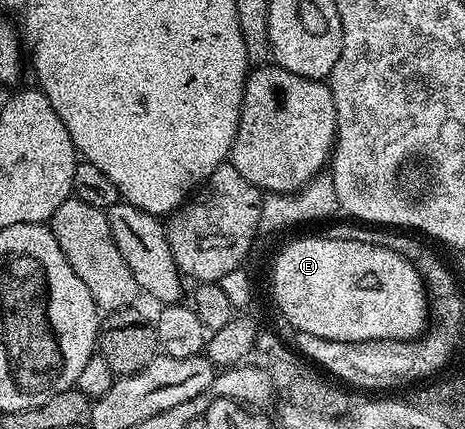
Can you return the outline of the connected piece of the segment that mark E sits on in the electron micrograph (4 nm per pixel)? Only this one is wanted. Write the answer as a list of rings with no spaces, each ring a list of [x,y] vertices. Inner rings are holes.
[[[297,238],[289,242],[281,250],[281,255],[273,262],[273,302],[281,309],[281,314],[294,326],[297,334],[319,336],[323,340],[343,340],[344,342],[362,342],[363,340],[417,340],[426,333],[425,325],[431,322],[429,295],[425,292],[425,281],[410,262],[403,260],[399,252],[391,252],[391,248],[383,248],[379,244],[367,244],[363,240],[343,240],[342,238]]]

